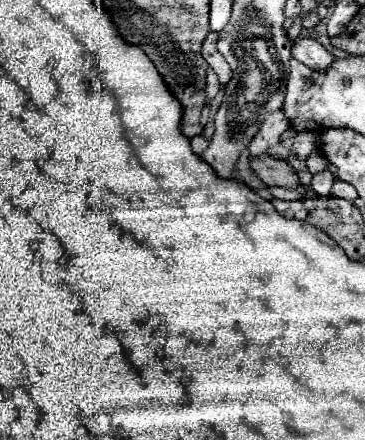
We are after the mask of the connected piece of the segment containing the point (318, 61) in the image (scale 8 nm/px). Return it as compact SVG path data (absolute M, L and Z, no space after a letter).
M301 38L293 42L291 48L291 56L299 62L303 62L305 66L313 68L313 70L323 70L329 68L331 62L335 60L333 54L329 54L315 38Z

